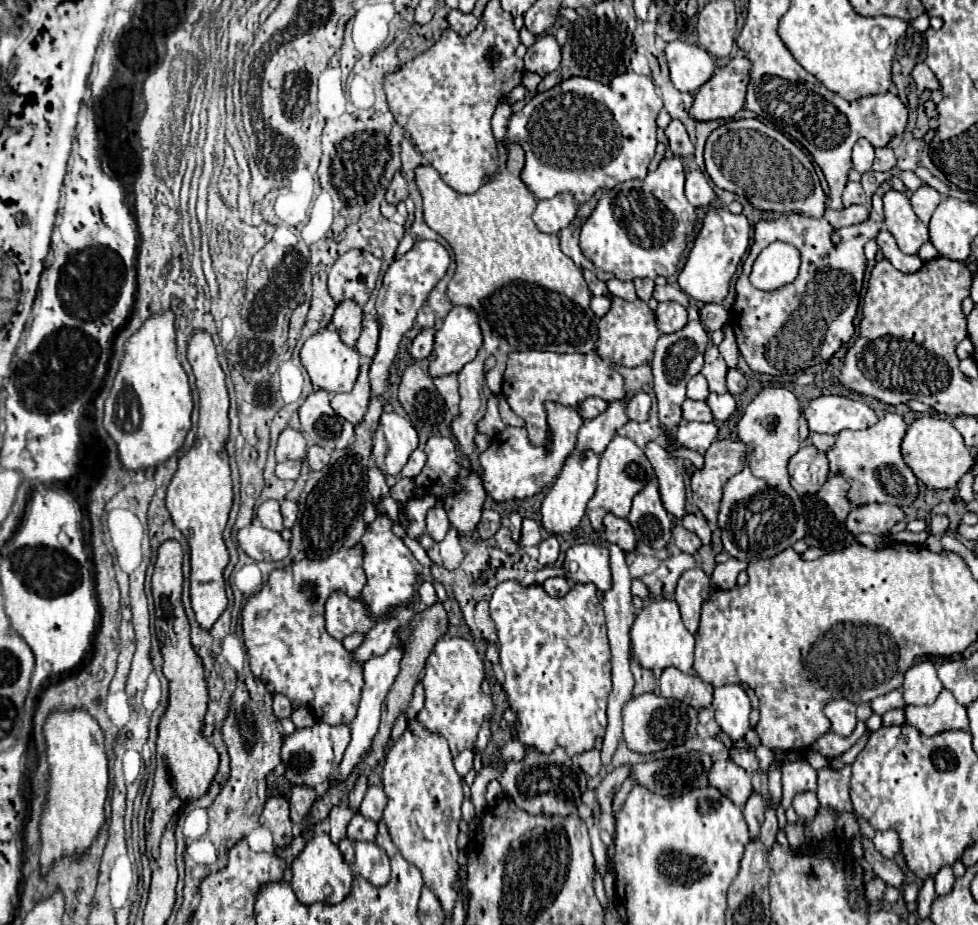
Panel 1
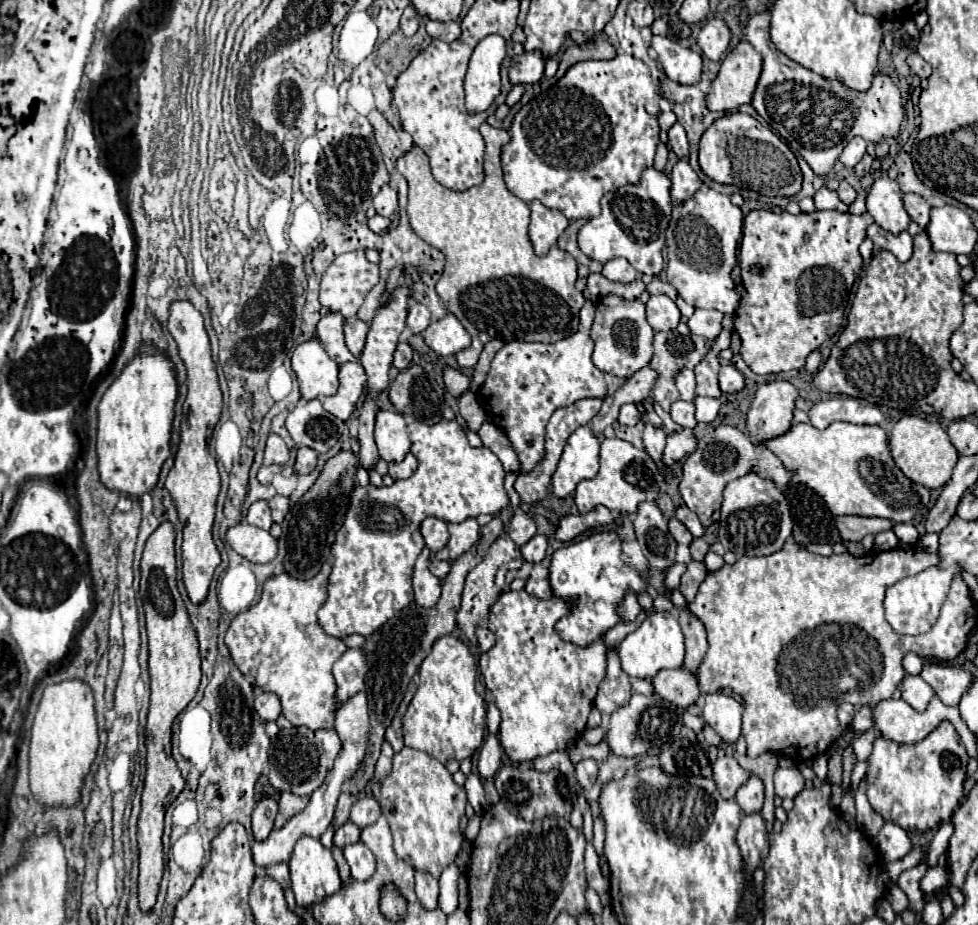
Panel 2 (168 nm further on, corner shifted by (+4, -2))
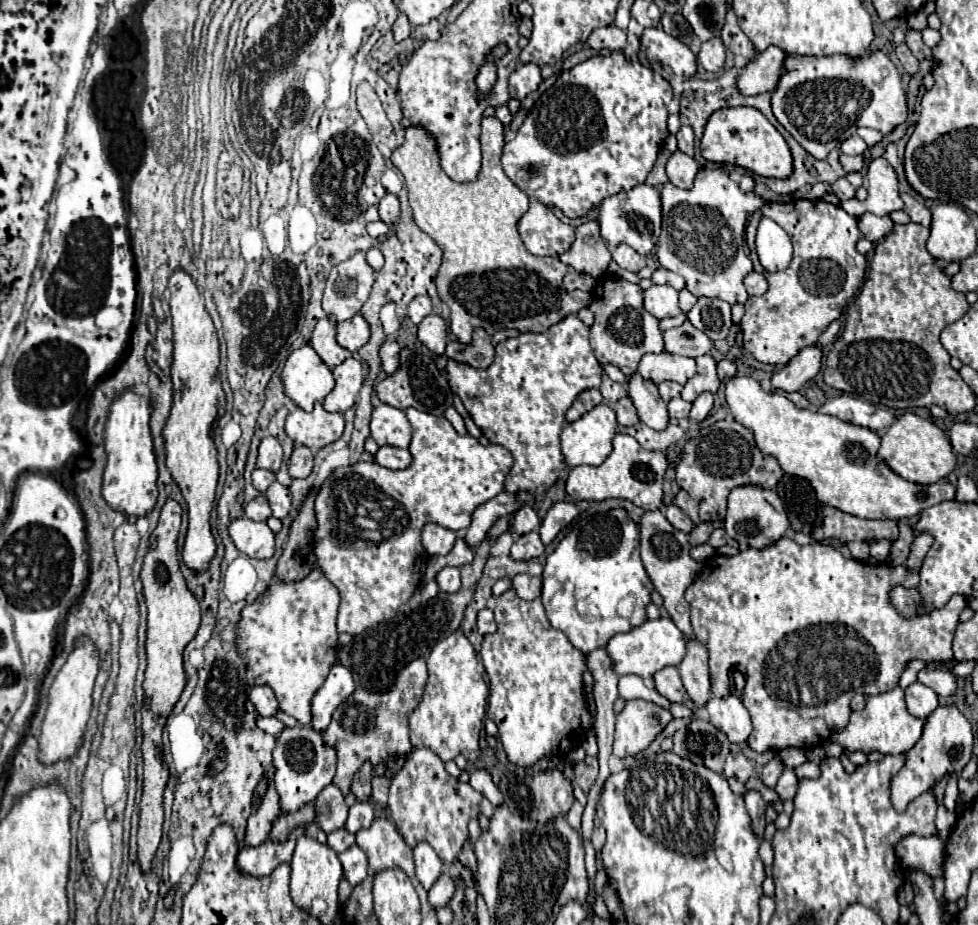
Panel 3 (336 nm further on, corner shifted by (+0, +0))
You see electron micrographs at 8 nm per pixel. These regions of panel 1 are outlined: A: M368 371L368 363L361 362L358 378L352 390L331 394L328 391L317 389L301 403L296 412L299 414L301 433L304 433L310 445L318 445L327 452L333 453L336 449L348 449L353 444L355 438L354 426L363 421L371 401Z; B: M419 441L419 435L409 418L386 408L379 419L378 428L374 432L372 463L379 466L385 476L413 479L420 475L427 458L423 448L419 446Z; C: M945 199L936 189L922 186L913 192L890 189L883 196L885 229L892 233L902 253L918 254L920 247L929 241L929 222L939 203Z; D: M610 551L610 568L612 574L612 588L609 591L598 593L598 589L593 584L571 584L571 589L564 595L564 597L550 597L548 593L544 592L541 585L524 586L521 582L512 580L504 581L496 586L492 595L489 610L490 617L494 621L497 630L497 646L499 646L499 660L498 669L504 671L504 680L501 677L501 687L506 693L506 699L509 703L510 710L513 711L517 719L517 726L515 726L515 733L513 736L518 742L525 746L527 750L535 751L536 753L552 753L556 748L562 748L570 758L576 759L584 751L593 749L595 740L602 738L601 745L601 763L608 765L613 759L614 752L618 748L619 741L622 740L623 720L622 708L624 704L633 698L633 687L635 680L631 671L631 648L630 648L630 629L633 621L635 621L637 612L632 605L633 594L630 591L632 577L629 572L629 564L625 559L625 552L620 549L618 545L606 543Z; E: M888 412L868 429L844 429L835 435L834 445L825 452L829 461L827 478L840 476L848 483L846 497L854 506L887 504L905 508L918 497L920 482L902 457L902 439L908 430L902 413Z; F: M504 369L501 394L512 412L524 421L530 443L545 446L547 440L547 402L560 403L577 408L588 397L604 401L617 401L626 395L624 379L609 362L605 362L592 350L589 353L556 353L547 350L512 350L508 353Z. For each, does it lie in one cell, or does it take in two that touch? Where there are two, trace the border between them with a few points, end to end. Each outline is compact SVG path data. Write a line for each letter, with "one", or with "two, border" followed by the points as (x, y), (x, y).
A: two, border (333, 394), (330, 399), (331, 406), (353, 426)
B: two, border (419, 447), (409, 455), (399, 470), (399, 477)
C: two, border (909, 193), (909, 202), (913, 212), (928, 226)
D: two, border (602, 595), (600, 602), (610, 647), (611, 682), (606, 699), (606, 724), (602, 738)
E: one
F: one

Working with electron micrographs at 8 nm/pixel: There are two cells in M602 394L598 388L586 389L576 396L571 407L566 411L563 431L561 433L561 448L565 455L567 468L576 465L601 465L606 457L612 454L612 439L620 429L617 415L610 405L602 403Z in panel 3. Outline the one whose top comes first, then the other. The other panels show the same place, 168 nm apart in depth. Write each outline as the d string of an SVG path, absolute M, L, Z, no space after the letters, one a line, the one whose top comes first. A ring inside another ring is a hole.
M598 388L586 389L576 396L576 400L572 402L571 407L566 411L565 421L576 421L583 417L584 413L590 411L595 405L602 402L602 394Z
M599 403L594 408L584 413L583 417L576 421L564 424L561 433L561 448L565 455L565 464L567 468L575 468L576 465L601 465L606 457L612 454L612 439L619 431L617 415L610 405Z

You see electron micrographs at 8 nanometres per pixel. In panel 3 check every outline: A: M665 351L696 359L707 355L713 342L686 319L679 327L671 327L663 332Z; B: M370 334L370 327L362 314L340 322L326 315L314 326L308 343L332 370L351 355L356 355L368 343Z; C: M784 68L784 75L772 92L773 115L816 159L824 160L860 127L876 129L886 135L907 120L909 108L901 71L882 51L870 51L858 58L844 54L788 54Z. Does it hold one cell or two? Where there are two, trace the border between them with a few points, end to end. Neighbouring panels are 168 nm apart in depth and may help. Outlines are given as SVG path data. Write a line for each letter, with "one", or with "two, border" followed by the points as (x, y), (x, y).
A: one
B: two, border (337, 322), (335, 325), (335, 340), (352, 354)
C: one

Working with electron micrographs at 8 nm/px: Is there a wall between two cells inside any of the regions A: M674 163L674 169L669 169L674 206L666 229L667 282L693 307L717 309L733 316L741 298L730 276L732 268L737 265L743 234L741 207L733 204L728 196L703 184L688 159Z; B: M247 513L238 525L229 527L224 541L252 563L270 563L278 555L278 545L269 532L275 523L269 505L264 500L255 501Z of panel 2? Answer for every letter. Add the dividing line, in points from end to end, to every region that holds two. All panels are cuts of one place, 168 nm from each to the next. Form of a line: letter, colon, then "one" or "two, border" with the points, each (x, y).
A: two, border (703, 184), (691, 197), (682, 202), (674, 203)
B: two, border (243, 519), (249, 524), (254, 524), (268, 531)

